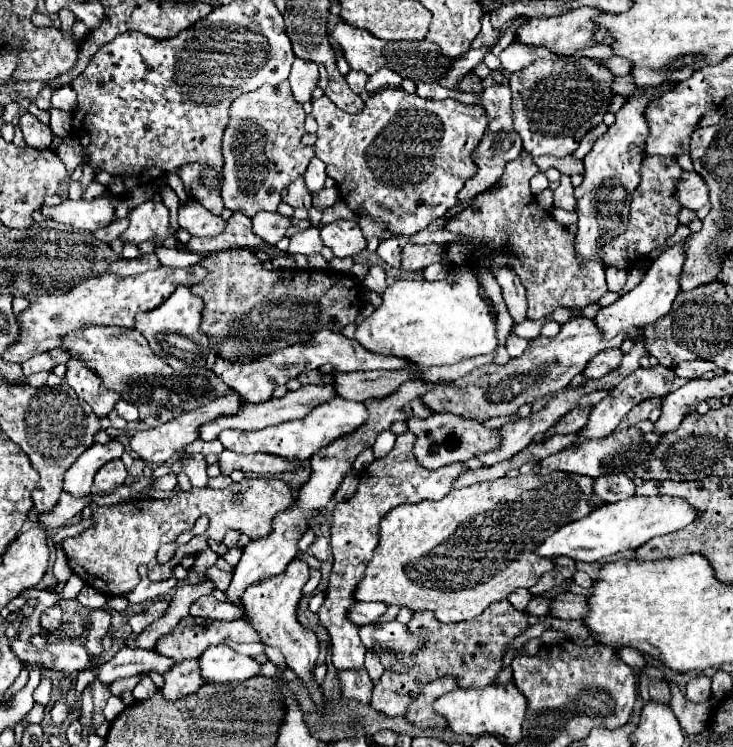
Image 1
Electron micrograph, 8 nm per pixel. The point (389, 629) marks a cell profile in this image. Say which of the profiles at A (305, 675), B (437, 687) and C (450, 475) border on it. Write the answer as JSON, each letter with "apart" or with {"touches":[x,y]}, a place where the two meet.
{"A":"apart","B":"apart","C":{"touches":[361,640]}}

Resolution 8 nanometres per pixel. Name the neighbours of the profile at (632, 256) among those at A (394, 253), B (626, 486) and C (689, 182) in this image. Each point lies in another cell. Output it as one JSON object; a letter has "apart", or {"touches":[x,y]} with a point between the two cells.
{"A":"apart","B":"apart","C":{"touches":[674,190]}}

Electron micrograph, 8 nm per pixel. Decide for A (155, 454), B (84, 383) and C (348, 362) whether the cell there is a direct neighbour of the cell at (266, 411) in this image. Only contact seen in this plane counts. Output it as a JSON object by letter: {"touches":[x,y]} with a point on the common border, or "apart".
{"A":{"touches":[217,418]},"B":"apart","C":{"touches":[257,402]}}

